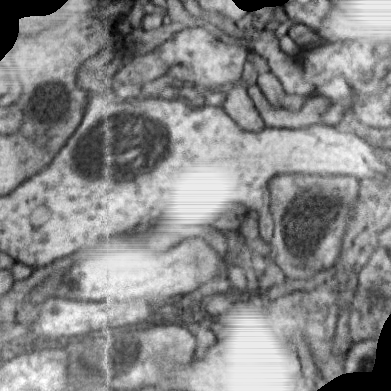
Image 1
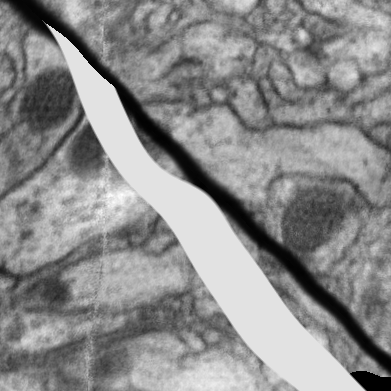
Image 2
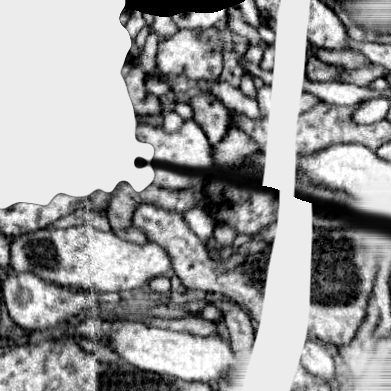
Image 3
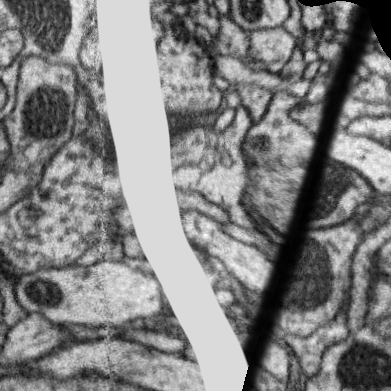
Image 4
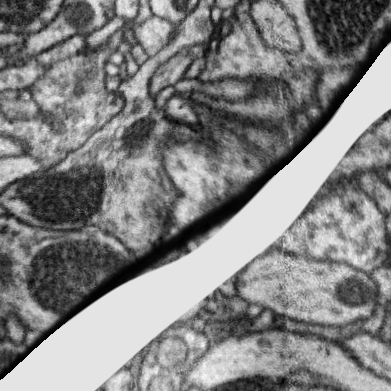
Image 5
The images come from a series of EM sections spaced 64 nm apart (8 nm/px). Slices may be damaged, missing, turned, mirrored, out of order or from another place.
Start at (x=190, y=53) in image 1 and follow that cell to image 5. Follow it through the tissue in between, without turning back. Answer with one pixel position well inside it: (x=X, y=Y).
(x=155, y=35)

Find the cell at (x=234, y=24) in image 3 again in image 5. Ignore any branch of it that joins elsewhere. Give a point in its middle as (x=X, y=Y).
(x=82, y=116)

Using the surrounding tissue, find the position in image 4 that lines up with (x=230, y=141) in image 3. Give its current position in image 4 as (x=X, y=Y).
(x=273, y=125)

